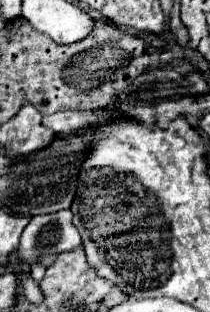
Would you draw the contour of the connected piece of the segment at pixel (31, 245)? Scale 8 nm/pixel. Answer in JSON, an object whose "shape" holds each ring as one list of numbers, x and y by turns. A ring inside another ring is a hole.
{"shape":[[56,211,50,215,32,217,20,239,22,267,44,263,46,267,64,251,80,245,80,233,72,225,72,213]]}

